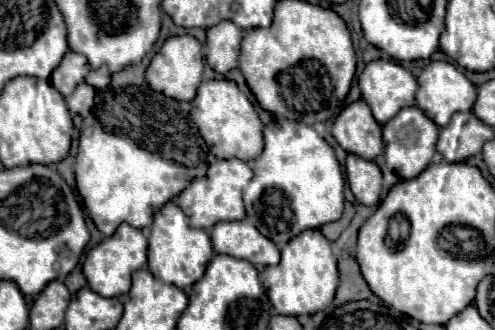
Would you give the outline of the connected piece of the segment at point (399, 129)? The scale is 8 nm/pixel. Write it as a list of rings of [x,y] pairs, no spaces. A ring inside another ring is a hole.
[[[406,107],[384,125],[382,137],[384,137],[384,157],[388,169],[402,179],[414,179],[428,167],[428,163],[434,157],[438,127],[418,107]]]

